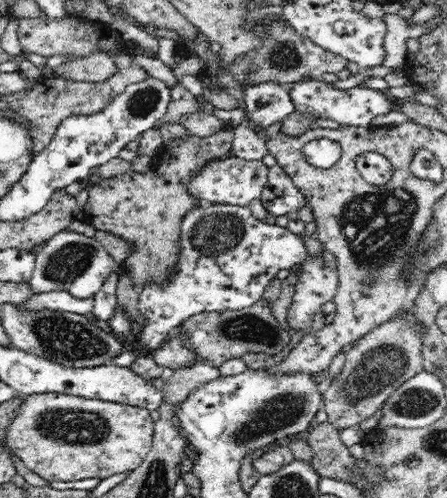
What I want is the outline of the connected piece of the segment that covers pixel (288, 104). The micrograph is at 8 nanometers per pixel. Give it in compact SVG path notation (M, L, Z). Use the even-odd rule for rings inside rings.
M264 82L263 85L244 89L244 103L248 110L249 127L270 127L284 121L295 112L289 87L278 82Z

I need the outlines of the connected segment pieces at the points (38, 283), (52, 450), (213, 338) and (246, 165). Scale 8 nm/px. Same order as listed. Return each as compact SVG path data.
M63 231L40 247L40 252L36 254L34 272L28 282L34 295L60 290L68 291L76 298L93 297L110 274L123 274L123 264L115 261L95 237Z
M57 392L31 394L24 396L24 402L20 404L16 418L8 424L6 444L10 444L12 454L16 454L28 470L48 482L74 482L84 478L103 479L120 472L128 474L140 466L152 448L154 424L150 411L137 406Z
M263 298L242 310L194 314L184 320L180 326L187 334L188 346L198 359L209 362L215 368L219 368L232 358L243 358L246 353L274 355L280 352L290 340L286 325L280 324L271 313L271 303Z
M230 155L222 160L204 166L191 178L190 193L195 200L207 204L228 204L246 206L261 198L261 192L267 183L268 166L263 160L246 161Z

